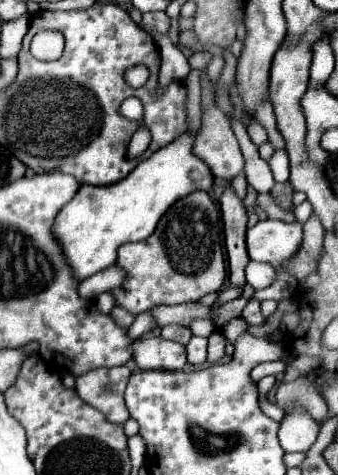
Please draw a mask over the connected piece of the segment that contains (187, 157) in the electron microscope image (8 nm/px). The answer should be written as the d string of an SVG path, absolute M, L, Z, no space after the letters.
M182 133L170 145L158 149L158 153L152 153L146 161L142 161L120 183L106 187L82 185L72 201L62 207L54 221L52 233L62 247L62 253L66 253L68 267L72 267L72 275L78 281L112 267L120 245L148 239L156 229L158 219L174 201L196 189L212 189L214 175L206 163L192 153L192 143L194 135Z

